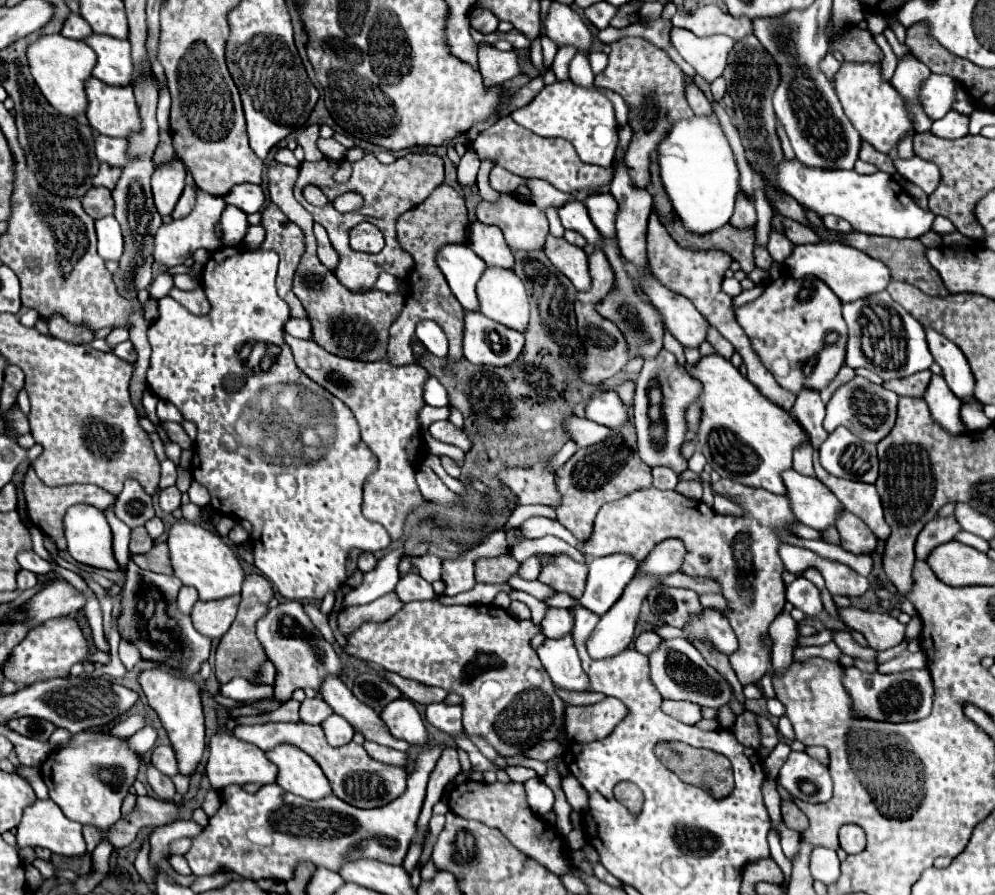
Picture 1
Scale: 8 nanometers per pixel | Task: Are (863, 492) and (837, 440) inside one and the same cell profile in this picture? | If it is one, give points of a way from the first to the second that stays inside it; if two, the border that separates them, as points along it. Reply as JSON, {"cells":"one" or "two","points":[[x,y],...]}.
{"cells":"two","points":[[819,451],[820,465],[830,475],[841,477],[842,479],[874,484]]}

